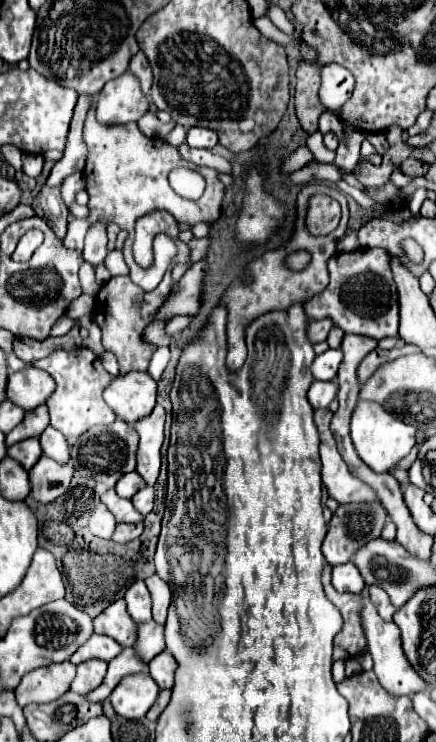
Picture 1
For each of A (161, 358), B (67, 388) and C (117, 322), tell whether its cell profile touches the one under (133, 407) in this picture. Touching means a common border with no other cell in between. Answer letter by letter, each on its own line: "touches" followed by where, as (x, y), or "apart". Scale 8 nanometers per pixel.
A: touches (151, 376)
B: touches (105, 400)
C: touches (134, 370)

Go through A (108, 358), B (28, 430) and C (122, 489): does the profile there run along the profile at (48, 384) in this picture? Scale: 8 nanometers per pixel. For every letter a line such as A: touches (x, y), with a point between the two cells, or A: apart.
A: apart
B: touches (36, 407)
C: apart

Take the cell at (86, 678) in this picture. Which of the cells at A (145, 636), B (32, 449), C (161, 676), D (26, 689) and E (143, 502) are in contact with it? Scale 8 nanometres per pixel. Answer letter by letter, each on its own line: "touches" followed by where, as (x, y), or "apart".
A: apart
B: apart
C: apart
D: touches (73, 678)
E: apart

